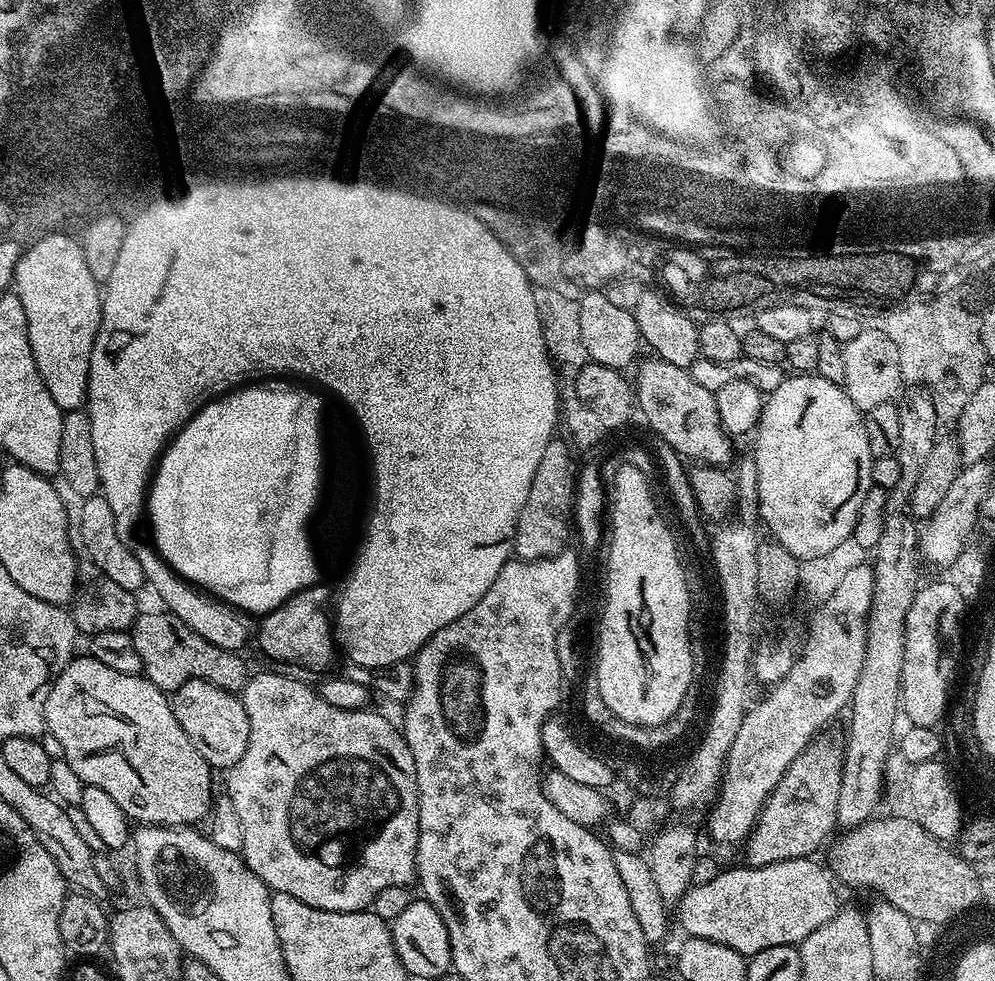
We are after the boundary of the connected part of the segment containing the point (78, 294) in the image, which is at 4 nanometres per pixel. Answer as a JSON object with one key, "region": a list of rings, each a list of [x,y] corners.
{"region":[[[61,231],[52,232],[29,244],[16,264],[14,291],[26,310],[30,350],[38,366],[38,374],[42,374],[42,382],[46,382],[46,390],[50,390],[50,398],[54,398],[54,402],[63,413],[81,411],[88,403],[90,354],[94,350],[94,342],[100,329],[102,303],[101,285],[93,278],[90,266],[86,266],[81,241],[71,240],[68,234]]]}

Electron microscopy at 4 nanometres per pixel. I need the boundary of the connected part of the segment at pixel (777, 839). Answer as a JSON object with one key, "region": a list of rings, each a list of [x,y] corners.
{"region":[[[820,738],[809,744],[802,754],[794,758],[794,762],[790,762],[786,774],[782,774],[778,786],[764,804],[764,809],[760,811],[760,816],[756,819],[756,824],[743,845],[744,856],[748,859],[745,860],[747,867],[762,867],[786,859],[811,857],[820,847],[821,849],[825,847],[826,841],[833,835],[831,832],[837,831],[838,790],[842,786],[844,754],[839,743],[831,744],[830,741],[824,739]]]}

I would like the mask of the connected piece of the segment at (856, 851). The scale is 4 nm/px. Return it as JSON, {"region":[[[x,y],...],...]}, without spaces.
{"region":[[[888,816],[885,820],[873,818],[845,831],[841,840],[831,841],[832,849],[831,844],[827,849],[827,852],[829,851],[827,867],[840,884],[841,882],[849,884],[852,888],[877,888],[887,903],[902,910],[902,914],[906,914],[912,920],[915,916],[930,920],[948,919],[952,913],[960,912],[960,909],[967,908],[968,904],[973,904],[972,898],[976,896],[976,880],[972,880],[972,872],[968,872],[968,868],[964,868],[964,864],[956,860],[959,851],[953,850],[945,841],[935,840],[921,826],[919,820],[908,816]]]}

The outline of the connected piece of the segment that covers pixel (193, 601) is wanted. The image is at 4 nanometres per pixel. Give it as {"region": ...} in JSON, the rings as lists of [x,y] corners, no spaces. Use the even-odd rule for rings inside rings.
{"region":[[[144,544],[135,545],[134,548],[138,562],[142,562],[144,579],[147,587],[153,588],[160,595],[160,600],[165,609],[173,612],[194,634],[202,634],[206,642],[214,642],[214,646],[222,646],[222,650],[231,652],[240,652],[243,644],[248,640],[248,628],[244,625],[245,617],[231,604],[225,604],[219,598],[213,598],[205,594],[199,587],[188,583],[184,577],[180,576],[170,565],[168,565],[163,556],[156,551],[155,547]],[[204,595],[204,596],[203,596]],[[244,619],[244,620],[243,620]]]}

